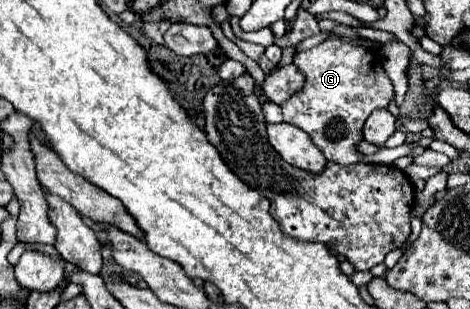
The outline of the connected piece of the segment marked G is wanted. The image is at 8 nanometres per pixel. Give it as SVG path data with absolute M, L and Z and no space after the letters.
M325 39L313 49L303 51L303 55L295 53L293 63L303 71L305 83L281 103L283 121L309 133L327 161L339 165L359 163L357 145L363 141L367 117L375 107L387 107L393 97L393 85L379 63L379 55L339 39Z

